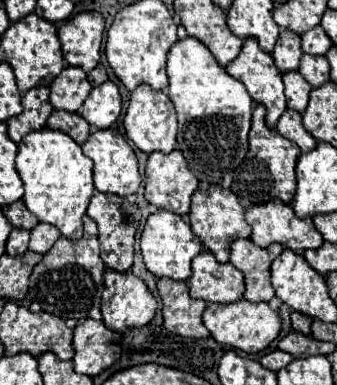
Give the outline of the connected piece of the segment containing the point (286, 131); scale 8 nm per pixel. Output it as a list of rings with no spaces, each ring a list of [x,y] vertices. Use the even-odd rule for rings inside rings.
[[[285,110],[285,114],[279,118],[277,122],[277,132],[285,138],[289,138],[291,142],[295,142],[301,152],[309,152],[315,148],[317,140],[313,136],[309,136],[309,132],[303,128],[303,122],[301,122],[301,114],[295,112],[295,110]]]

